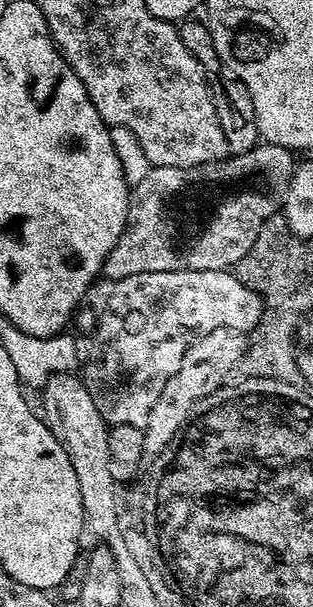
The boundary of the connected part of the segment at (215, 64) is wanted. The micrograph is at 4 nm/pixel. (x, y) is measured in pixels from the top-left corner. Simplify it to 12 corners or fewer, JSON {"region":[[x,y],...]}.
{"region":[[203,20],[179,22],[198,59],[229,154],[261,144],[250,91],[229,75]]}

